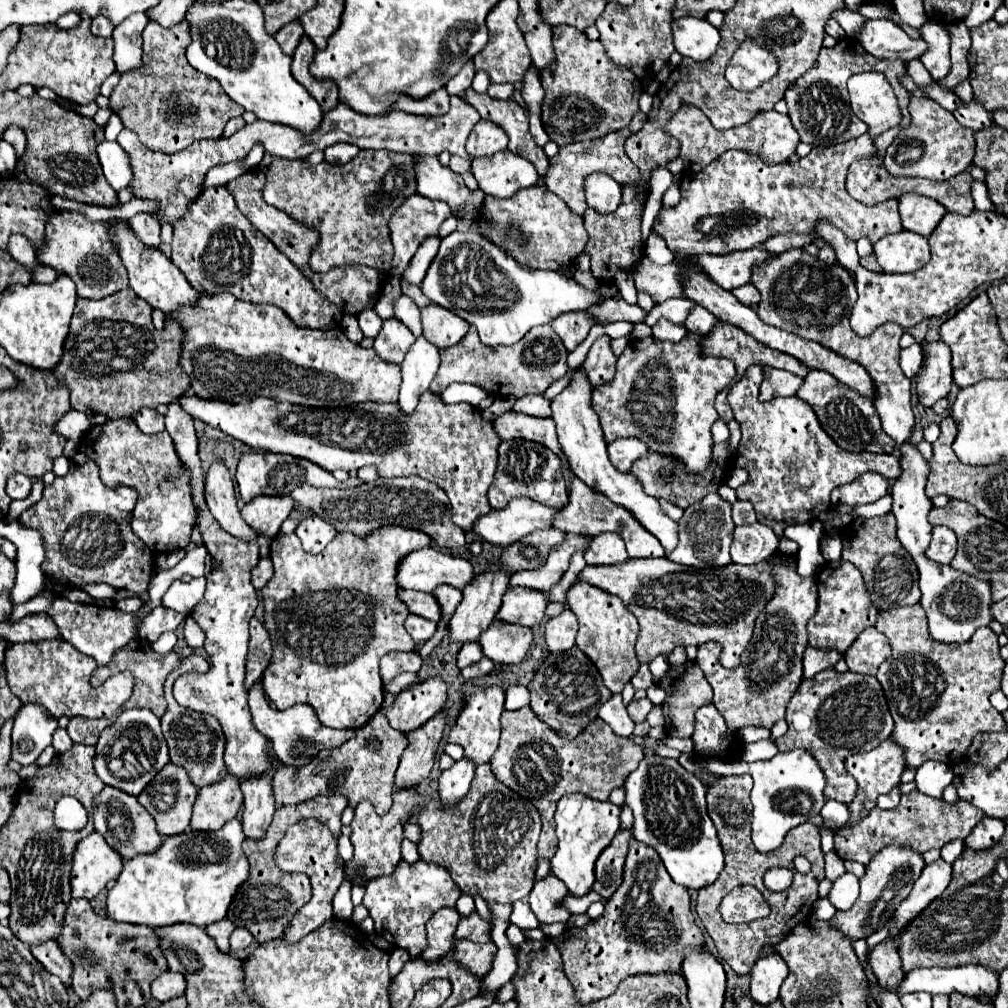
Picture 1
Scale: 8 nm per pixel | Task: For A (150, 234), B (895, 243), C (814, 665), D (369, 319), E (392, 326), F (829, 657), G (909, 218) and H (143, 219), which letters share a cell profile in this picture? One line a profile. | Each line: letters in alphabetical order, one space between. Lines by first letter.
A H
B
C F
D
E
G

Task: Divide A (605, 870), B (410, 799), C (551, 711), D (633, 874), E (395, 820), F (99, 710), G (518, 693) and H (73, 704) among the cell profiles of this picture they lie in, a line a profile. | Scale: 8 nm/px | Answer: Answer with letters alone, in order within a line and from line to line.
A
B E
C
D
F H
G

